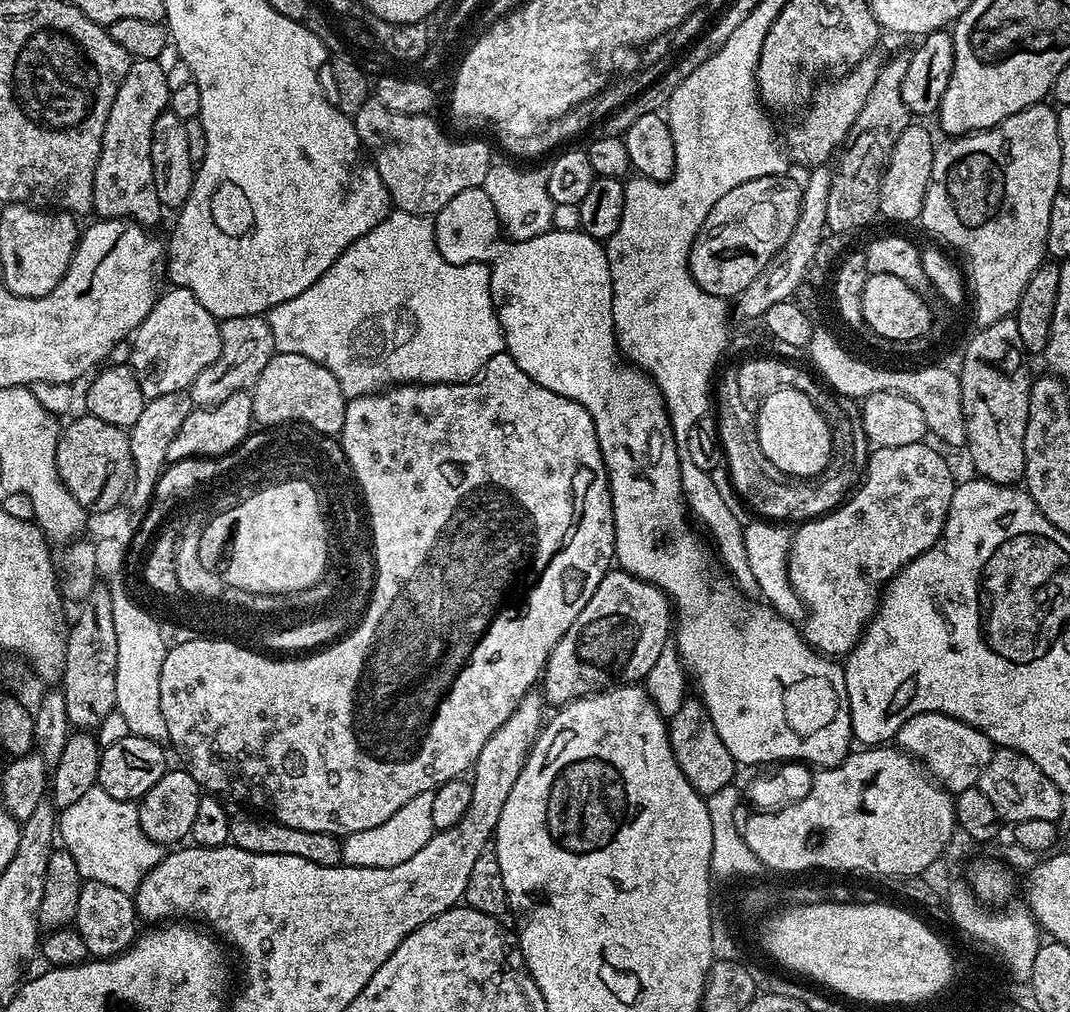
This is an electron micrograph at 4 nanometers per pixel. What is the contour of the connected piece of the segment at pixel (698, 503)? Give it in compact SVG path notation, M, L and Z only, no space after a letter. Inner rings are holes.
M679 436L676 439L676 449L679 454L679 476L680 485L683 487L684 497L687 507L691 513L700 518L706 526L723 564L730 570L733 583L739 588L740 592L749 600L759 599L762 595L760 586L756 582L756 576L752 574L748 557L746 555L746 546L743 543L744 524L743 521L734 517L725 501L719 495L715 483L713 483L710 473L699 469L691 461L690 450L687 449L686 436Z

